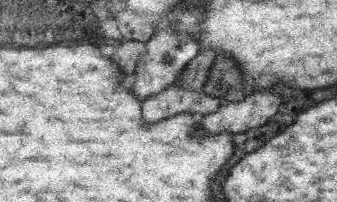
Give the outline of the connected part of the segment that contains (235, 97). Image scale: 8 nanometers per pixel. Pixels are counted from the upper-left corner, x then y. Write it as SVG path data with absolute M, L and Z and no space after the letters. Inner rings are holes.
M218 56L210 80L206 84L206 93L226 102L240 102L246 98L244 92L244 74L238 62L232 56Z

